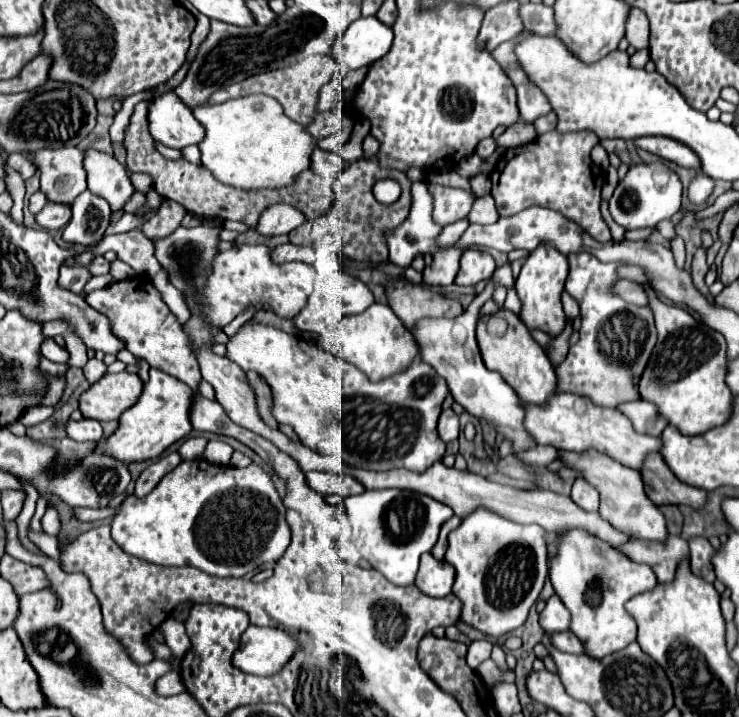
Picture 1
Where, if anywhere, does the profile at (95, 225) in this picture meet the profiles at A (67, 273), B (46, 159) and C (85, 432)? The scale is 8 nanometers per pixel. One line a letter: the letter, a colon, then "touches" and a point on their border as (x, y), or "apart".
A: apart
B: touches (77, 196)
C: apart

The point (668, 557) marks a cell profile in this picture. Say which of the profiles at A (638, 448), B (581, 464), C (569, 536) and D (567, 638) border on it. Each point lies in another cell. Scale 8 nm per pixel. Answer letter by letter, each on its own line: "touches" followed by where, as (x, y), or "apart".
A: apart
B: touches (650, 541)
C: touches (640, 562)
D: apart

